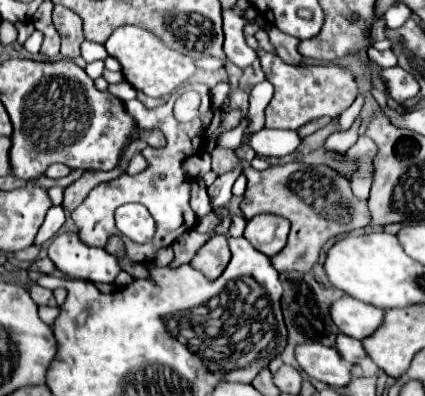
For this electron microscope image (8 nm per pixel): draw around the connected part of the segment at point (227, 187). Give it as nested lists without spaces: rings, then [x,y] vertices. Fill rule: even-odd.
[[[238,165],[236,171],[220,175],[220,177],[208,187],[208,197],[210,197],[212,209],[226,209],[226,207],[230,205],[230,199],[232,199],[232,185],[234,185],[234,181],[238,179],[240,173],[242,173],[242,167]]]

